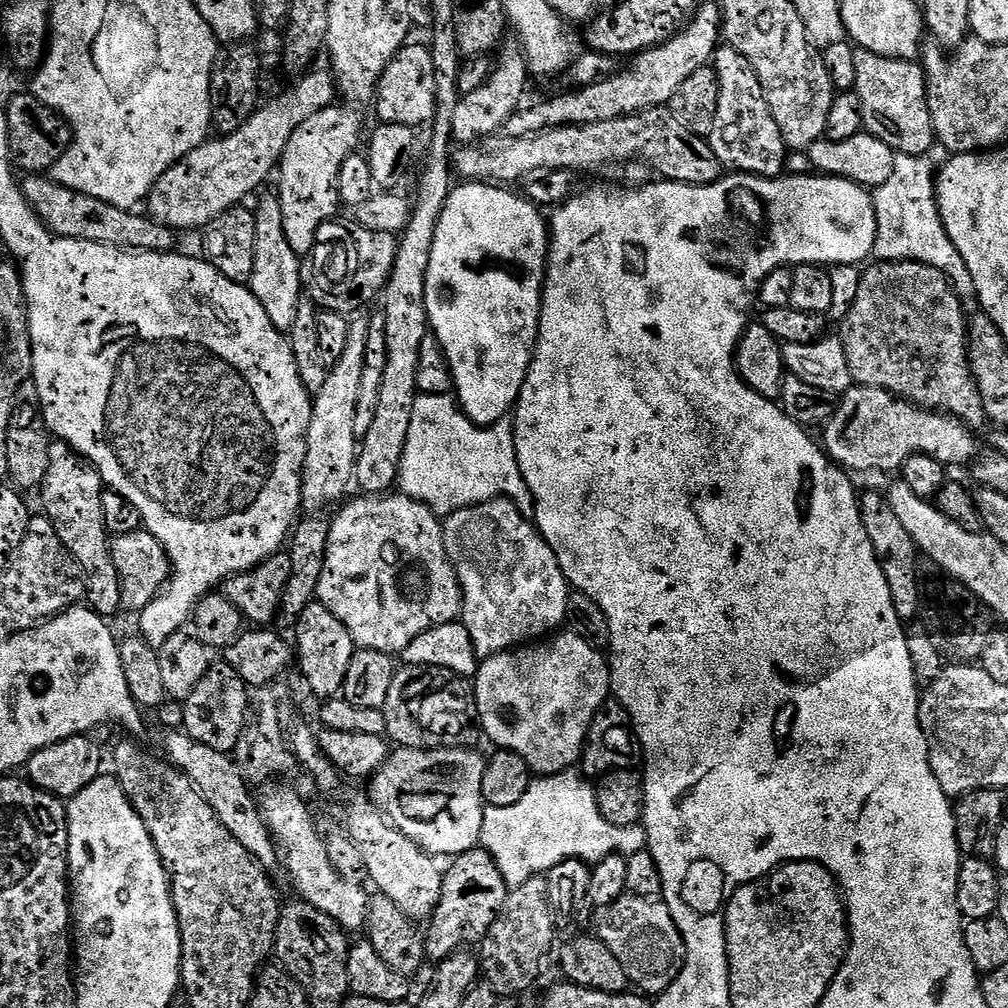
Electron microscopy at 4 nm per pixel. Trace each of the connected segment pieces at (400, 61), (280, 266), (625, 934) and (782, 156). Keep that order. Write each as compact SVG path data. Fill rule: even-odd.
M409 42L386 66L376 86L374 109L386 124L401 124L417 130L431 125L436 118L436 71L431 47Z
M275 195L268 196L260 205L255 205L256 253L254 254L254 274L250 287L258 302L262 302L262 310L266 310L266 318L274 322L279 332L291 333L294 318L298 315L298 306L302 299L304 277L302 260L290 247L286 238L286 229L282 226L282 206Z
M625 894L617 898L613 904L599 909L596 920L595 935L605 944L610 946L610 952L622 962L622 968L626 970L629 981L641 993L648 996L659 996L677 980L685 962L685 940L670 914L668 904L663 899L647 896L634 896Z
M724 42L717 47L711 68L717 72L720 105L714 117L714 130L706 139L714 154L718 154L720 163L725 169L746 176L779 178L785 175L790 149L782 138L782 130L778 130L778 122L774 122L774 114L770 114L770 106L766 102L762 82L758 82L758 74L754 74L754 66L750 66L745 56Z

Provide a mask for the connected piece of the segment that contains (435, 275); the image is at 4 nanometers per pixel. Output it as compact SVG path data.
M464 182L459 186L453 187L452 192L448 196L446 206L442 210L442 218L438 218L438 230L434 234L434 250L430 250L430 266L426 270L426 310L428 311L428 323L430 325L431 335L438 338L438 342L444 347L444 353L448 359L448 365L452 371L452 387L454 389L455 399L458 401L460 408L464 413L481 426L489 424L497 424L499 420L505 419L515 409L516 400L522 394L522 386L528 377L530 370L530 362L533 354L536 353L536 340L540 337L540 299L544 296L544 278L548 270L548 245L550 243L550 224L546 219L545 213L541 211L537 205L533 204L531 200L525 198L523 195L517 194L515 196L512 190L504 186L497 186L492 182Z

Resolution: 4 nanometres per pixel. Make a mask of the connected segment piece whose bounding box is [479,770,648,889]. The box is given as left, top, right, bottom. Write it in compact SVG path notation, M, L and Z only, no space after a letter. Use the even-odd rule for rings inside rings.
M569 770L533 779L526 794L522 794L522 802L514 802L514 806L485 807L479 847L492 855L502 878L508 883L509 889L513 889L522 886L522 882L530 878L545 875L554 866L558 866L558 862L595 862L617 854L627 858L636 852L645 851L647 842L648 835L642 830L615 828L606 822L598 810L595 787L579 771Z

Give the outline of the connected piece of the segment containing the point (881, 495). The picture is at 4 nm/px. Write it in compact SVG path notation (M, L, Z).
M883 491L863 493L860 496L860 513L862 526L866 526L866 534L870 534L870 546L874 546L874 554L882 566L882 574L886 574L886 582L890 586L890 594L894 602L894 610L898 610L898 618L912 622L920 615L921 581L916 581L916 556L918 549L914 538L902 527L894 510L890 510L890 502Z

